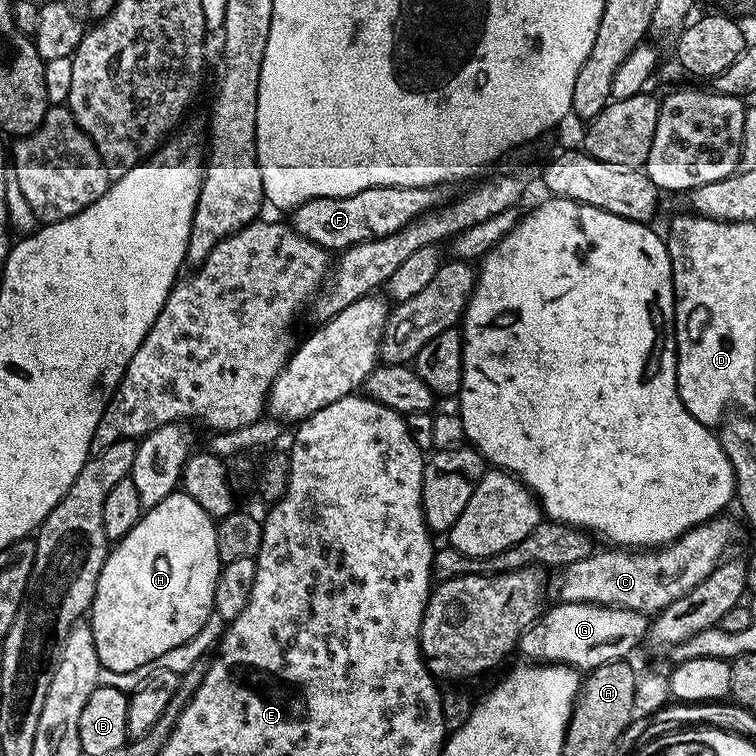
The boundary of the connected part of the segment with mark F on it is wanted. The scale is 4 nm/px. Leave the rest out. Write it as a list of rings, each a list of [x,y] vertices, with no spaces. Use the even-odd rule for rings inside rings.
[[[382,186],[370,190],[358,190],[358,194],[342,198],[314,198],[291,209],[290,223],[294,231],[302,234],[302,238],[310,238],[310,242],[329,250],[343,250],[355,244],[370,242],[374,238],[386,238],[402,230],[420,216],[425,216],[432,209],[441,207],[446,200],[444,191],[445,189],[440,186],[431,188]]]

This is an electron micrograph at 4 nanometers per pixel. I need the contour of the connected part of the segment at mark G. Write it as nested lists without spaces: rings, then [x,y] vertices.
[[[556,602],[520,636],[518,652],[528,662],[569,664],[577,670],[591,670],[606,662],[631,657],[631,652],[648,635],[649,617],[629,608],[611,608],[605,604]]]

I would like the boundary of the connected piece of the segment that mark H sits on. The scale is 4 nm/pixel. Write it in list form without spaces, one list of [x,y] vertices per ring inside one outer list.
[[[182,490],[171,492],[158,506],[147,509],[121,540],[111,545],[98,574],[90,623],[101,669],[132,671],[153,662],[168,650],[190,642],[214,616],[214,586],[221,570],[216,520]]]

